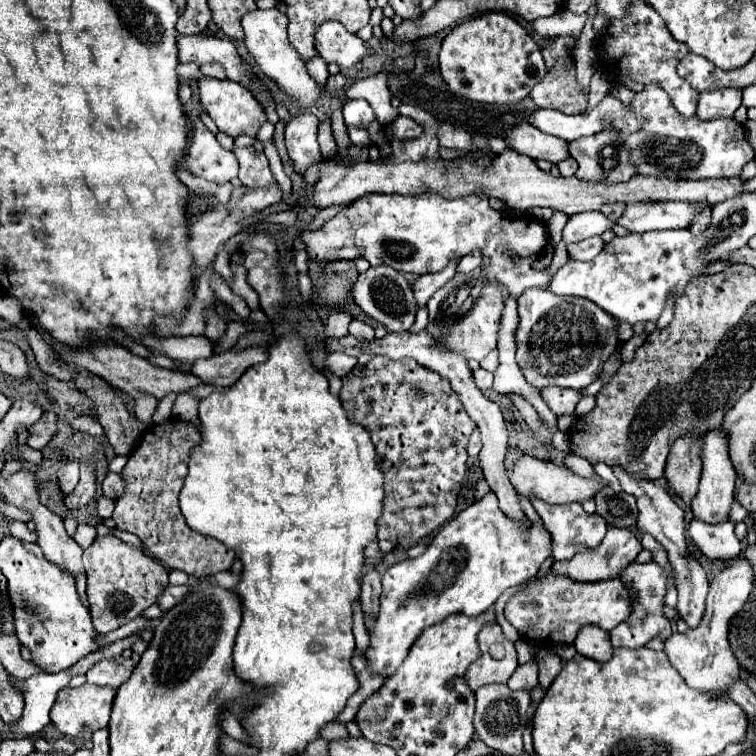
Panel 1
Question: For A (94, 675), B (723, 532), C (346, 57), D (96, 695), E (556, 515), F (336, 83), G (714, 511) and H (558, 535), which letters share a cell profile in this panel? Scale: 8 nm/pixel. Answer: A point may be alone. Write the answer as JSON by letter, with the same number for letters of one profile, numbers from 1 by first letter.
{"A":1,"B":2,"C":3,"D":4,"E":5,"F":6,"G":7,"H":5}

